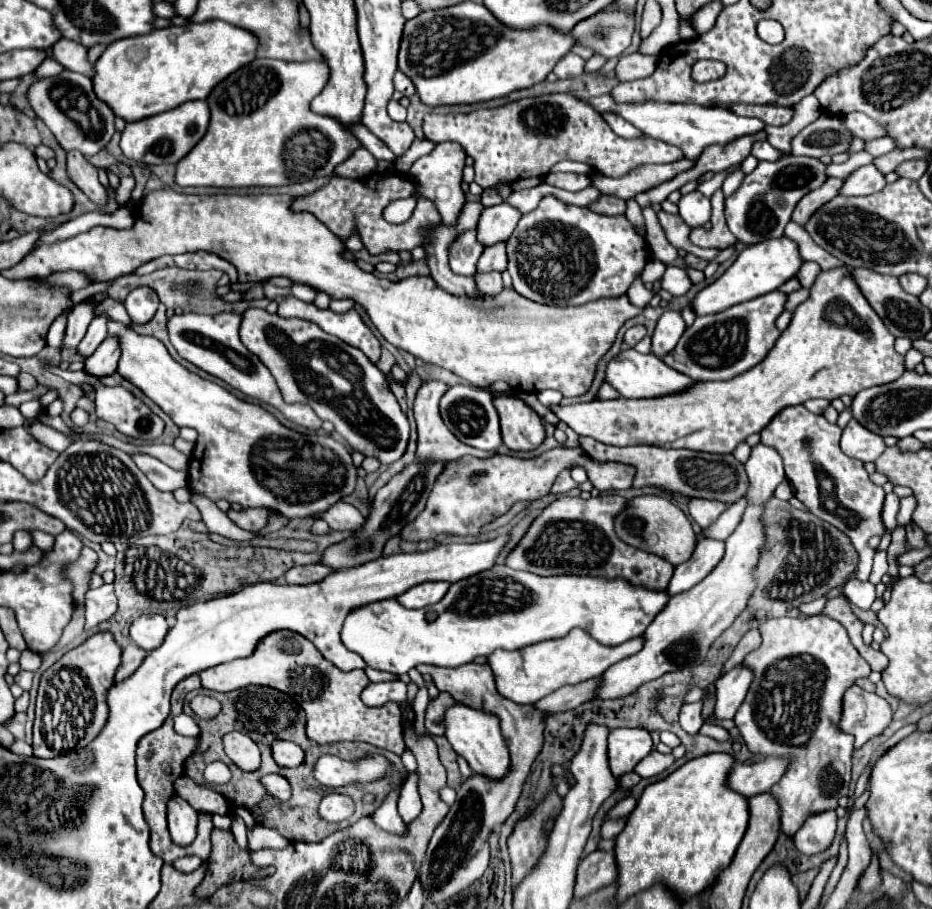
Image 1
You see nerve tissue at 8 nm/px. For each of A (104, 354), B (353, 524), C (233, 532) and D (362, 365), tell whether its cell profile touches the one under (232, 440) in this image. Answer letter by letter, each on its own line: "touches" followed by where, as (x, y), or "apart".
A: touches (120, 348)
B: touches (331, 505)
C: touches (201, 494)
D: touches (346, 444)

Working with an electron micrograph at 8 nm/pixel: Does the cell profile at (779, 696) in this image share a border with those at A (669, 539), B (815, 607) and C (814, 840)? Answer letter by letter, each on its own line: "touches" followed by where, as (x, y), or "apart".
A: apart
B: touches (813, 615)
C: touches (809, 817)

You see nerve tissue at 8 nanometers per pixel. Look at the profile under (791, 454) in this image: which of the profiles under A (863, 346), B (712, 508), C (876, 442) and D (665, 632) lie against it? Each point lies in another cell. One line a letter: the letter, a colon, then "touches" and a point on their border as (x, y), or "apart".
A: touches (778, 413)
B: apart
C: touches (845, 453)
D: touches (779, 456)

